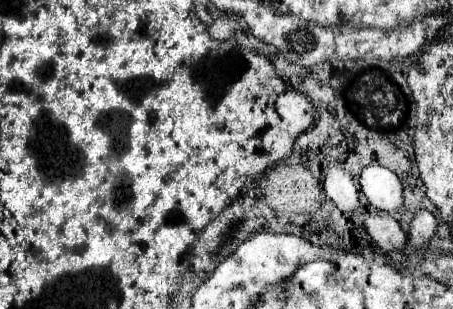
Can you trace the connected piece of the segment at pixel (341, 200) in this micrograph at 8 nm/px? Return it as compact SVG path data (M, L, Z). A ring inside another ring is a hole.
M340 166L324 168L324 192L334 202L334 206L340 208L342 212L360 210L358 188L356 188L352 176L346 170L342 170Z

